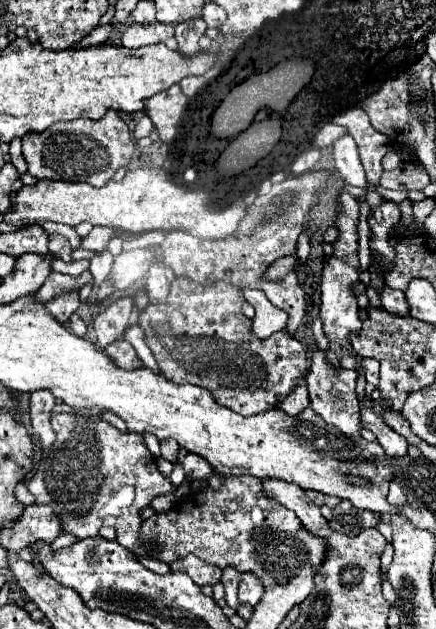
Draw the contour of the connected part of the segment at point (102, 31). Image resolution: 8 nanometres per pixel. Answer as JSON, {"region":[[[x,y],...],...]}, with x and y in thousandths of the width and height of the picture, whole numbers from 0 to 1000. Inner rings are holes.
{"region":[[[241,38],[241,41],[222,41],[222,45],[218,45],[218,48],[209,48],[209,51],[204,51],[190,64],[172,67],[163,76],[167,76],[167,79],[181,79],[186,73],[190,73],[190,76],[204,76],[204,73],[227,73],[227,70],[245,67],[250,54],[255,54],[255,41],[250,41],[250,38]]]}

